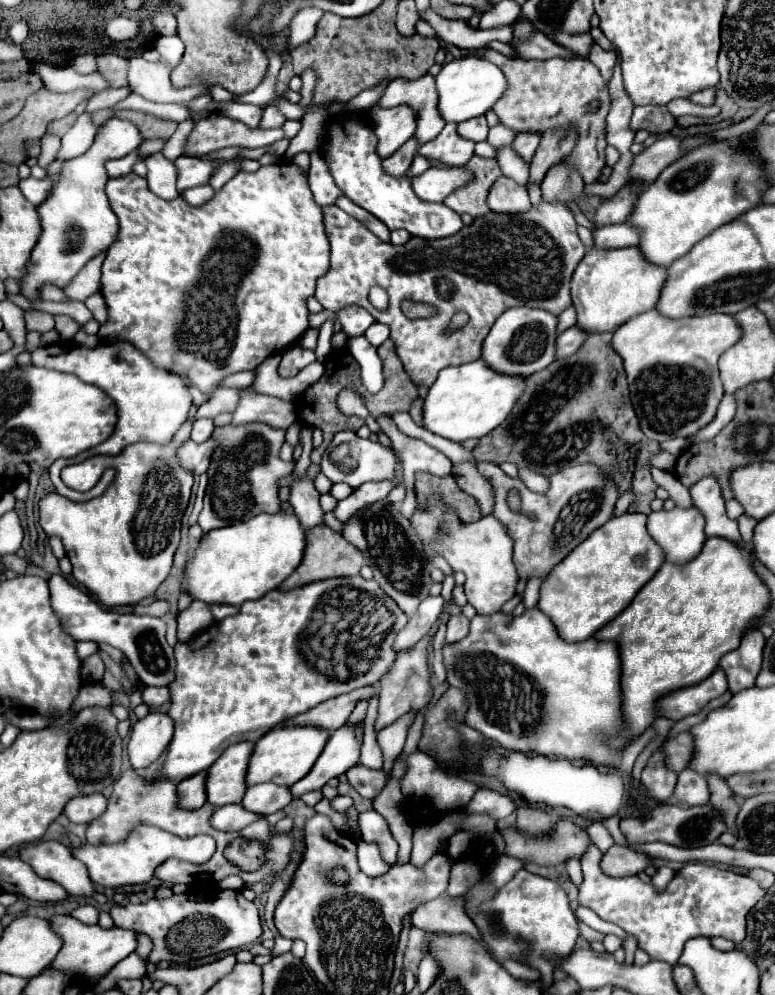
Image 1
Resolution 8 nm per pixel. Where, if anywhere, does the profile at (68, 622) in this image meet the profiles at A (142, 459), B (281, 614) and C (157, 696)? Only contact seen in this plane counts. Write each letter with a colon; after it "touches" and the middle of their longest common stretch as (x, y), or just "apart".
A: touches (79, 586)
B: touches (175, 666)
C: touches (155, 685)

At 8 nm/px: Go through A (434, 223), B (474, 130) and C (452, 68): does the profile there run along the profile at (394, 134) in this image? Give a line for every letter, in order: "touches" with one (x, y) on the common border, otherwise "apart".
A: touches (375, 137)
B: apart
C: apart

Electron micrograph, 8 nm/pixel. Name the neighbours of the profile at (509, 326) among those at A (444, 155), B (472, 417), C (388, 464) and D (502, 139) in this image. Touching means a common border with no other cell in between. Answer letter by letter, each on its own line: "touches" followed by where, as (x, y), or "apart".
A: apart
B: touches (498, 371)
C: apart
D: apart

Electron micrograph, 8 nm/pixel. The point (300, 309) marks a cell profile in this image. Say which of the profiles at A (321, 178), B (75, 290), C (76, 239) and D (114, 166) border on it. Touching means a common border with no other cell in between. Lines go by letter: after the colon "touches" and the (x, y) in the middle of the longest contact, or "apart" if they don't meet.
A: touches (311, 192)
B: touches (100, 271)
C: touches (113, 213)
D: touches (120, 176)

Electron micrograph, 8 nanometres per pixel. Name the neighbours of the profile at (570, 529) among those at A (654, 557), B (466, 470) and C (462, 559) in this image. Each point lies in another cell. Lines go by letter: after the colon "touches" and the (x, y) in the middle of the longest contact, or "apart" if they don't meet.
A: touches (577, 546)
B: touches (490, 482)
C: touches (513, 542)

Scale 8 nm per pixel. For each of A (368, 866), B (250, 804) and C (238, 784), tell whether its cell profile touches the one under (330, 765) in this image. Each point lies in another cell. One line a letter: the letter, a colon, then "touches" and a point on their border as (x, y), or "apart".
A: apart
B: touches (290, 792)
C: apart

